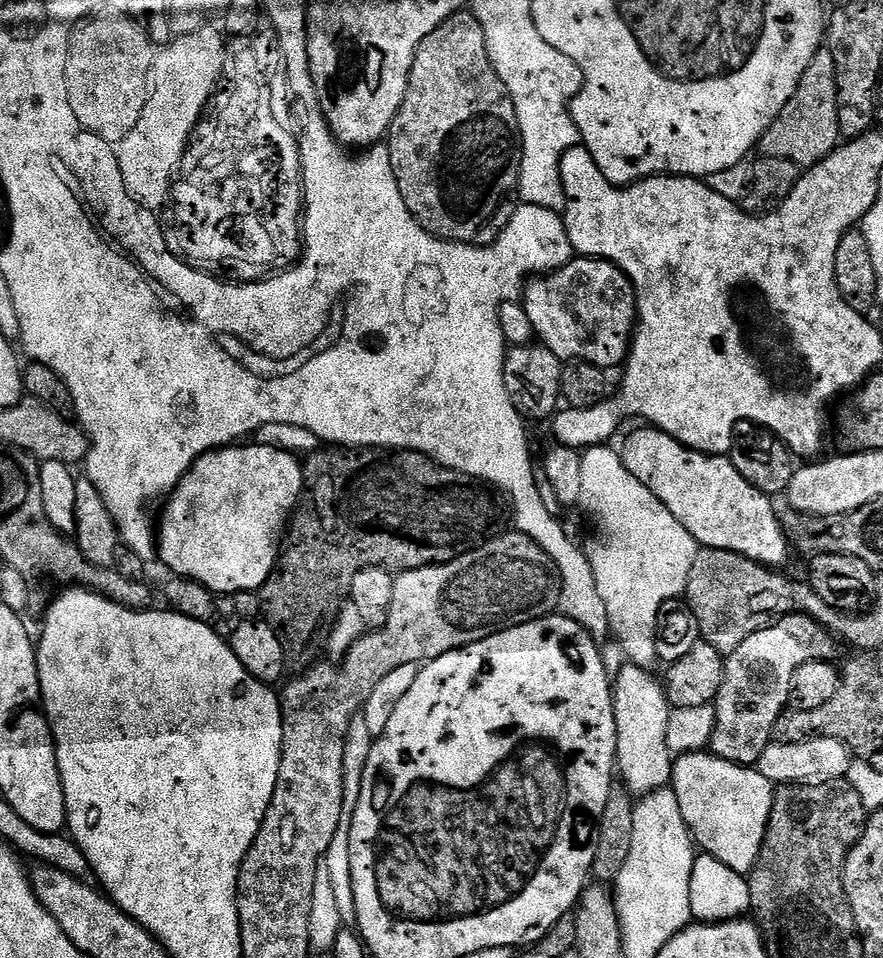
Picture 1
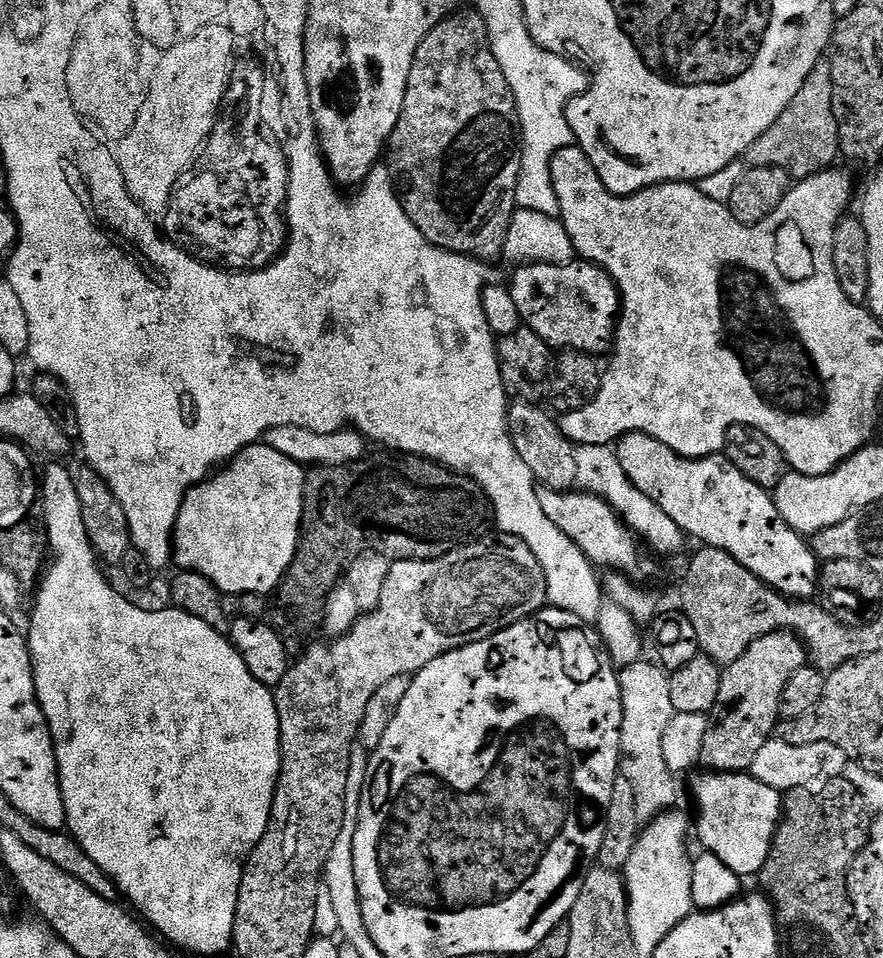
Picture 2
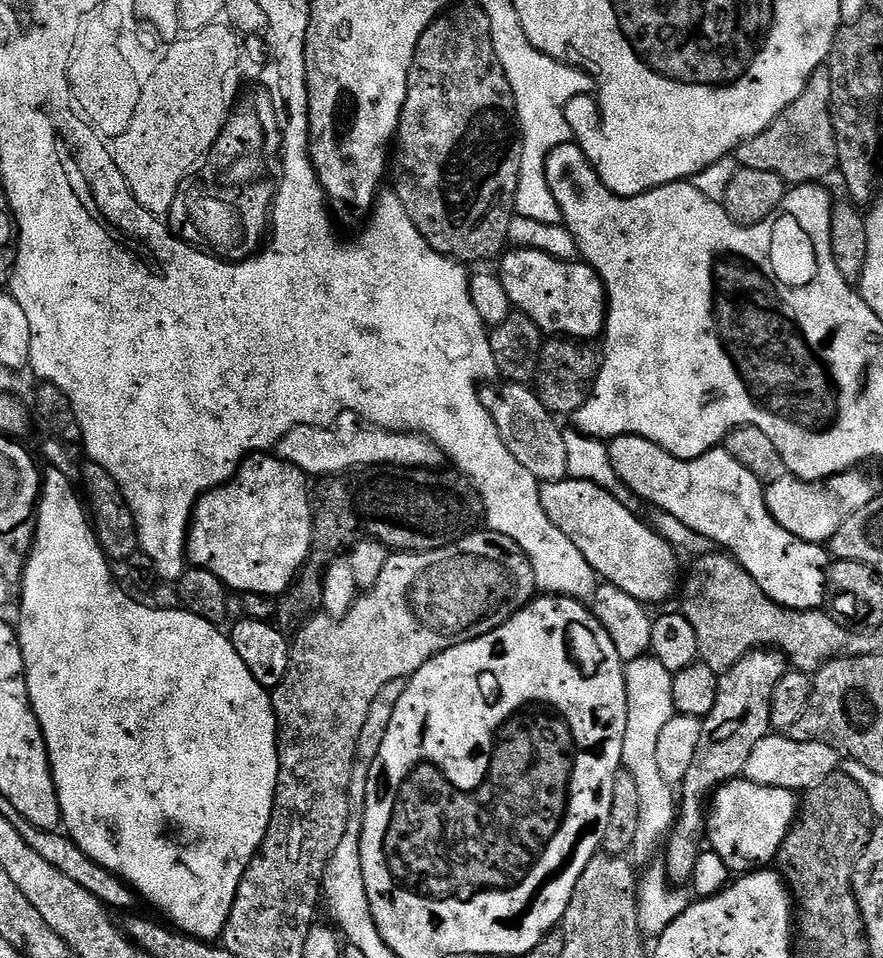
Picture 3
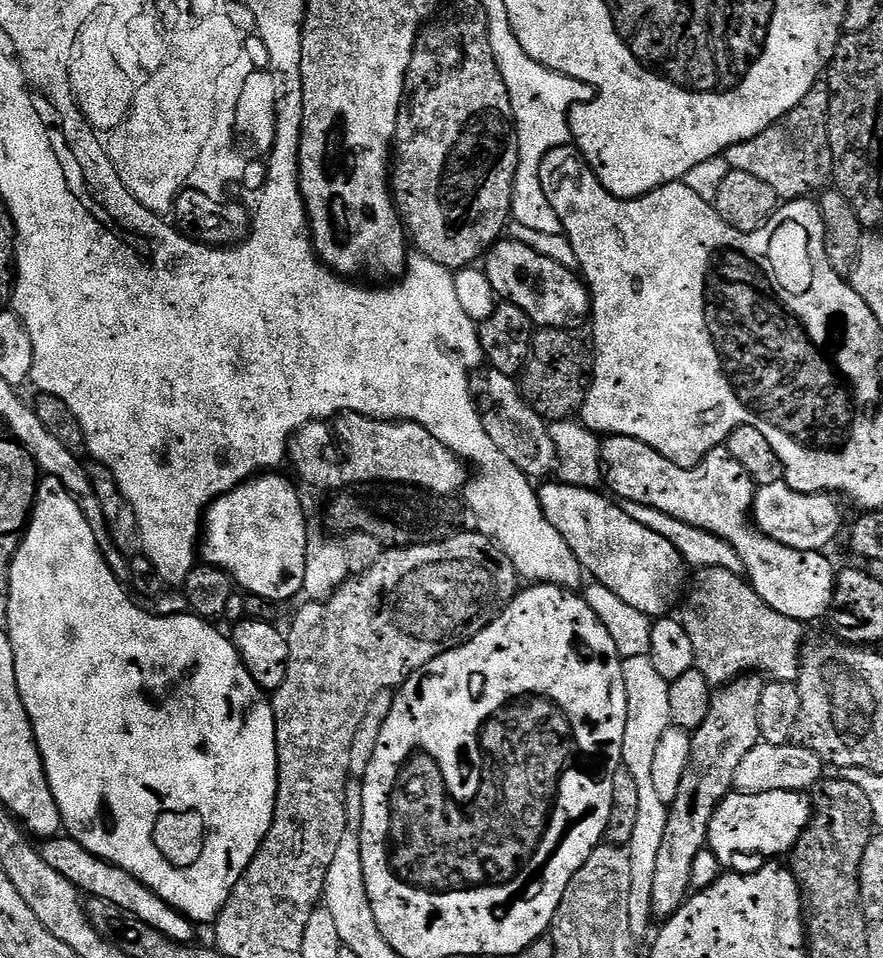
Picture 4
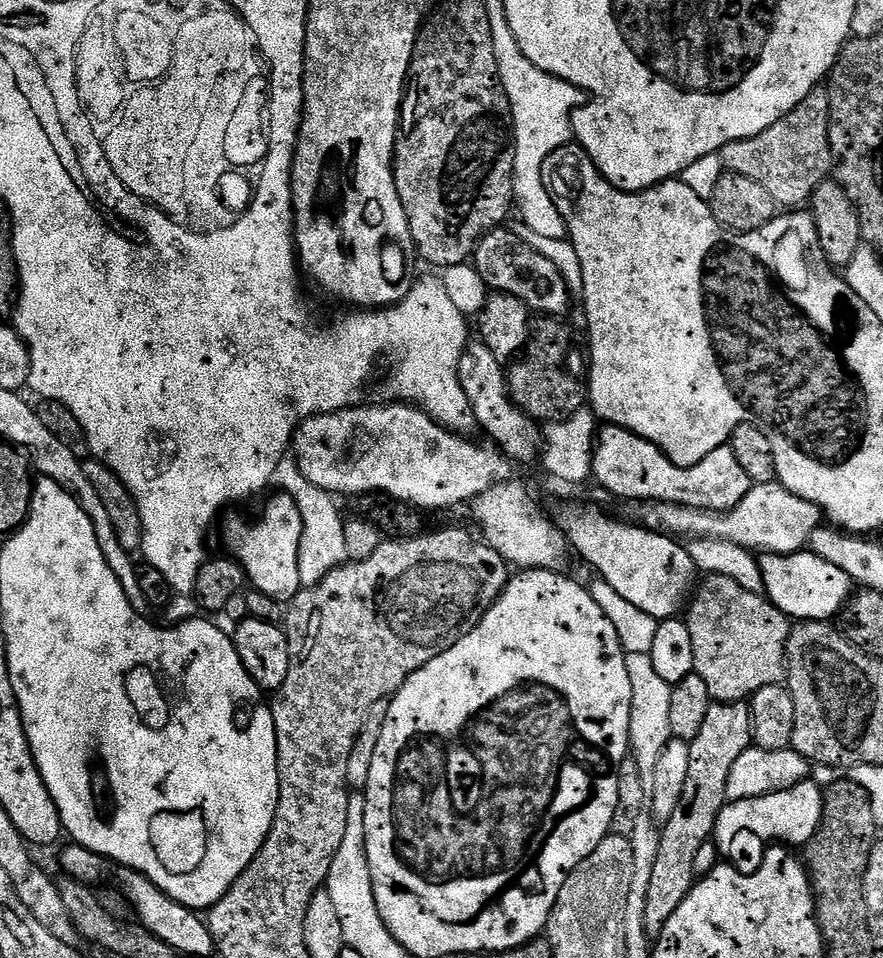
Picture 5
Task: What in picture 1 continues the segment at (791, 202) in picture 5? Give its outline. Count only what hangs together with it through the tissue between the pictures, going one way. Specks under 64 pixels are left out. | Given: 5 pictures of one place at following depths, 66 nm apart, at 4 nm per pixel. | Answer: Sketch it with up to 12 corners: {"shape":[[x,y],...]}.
{"shape":[[822,46],[758,145],[802,170],[842,140]]}

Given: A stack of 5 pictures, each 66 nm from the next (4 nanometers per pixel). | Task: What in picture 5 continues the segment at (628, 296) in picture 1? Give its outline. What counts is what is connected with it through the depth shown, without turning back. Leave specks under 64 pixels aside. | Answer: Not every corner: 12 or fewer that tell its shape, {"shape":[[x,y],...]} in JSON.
{"shape":[[508,226],[476,244],[474,266],[544,318],[574,297],[554,262]]}

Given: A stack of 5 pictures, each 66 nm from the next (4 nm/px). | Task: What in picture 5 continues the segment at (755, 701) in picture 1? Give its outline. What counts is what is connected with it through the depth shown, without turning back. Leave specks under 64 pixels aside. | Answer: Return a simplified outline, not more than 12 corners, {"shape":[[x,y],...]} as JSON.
{"shape":[[713,702],[647,893],[654,942],[698,877],[726,781],[753,747],[747,703]]}

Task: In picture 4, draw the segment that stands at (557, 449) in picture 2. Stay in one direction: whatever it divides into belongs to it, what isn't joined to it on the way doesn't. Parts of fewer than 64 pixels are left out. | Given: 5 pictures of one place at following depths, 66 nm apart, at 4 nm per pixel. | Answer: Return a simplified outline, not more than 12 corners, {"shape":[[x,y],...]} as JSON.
{"shape":[[490,366],[472,398],[494,446],[530,478],[552,476],[549,421]]}

